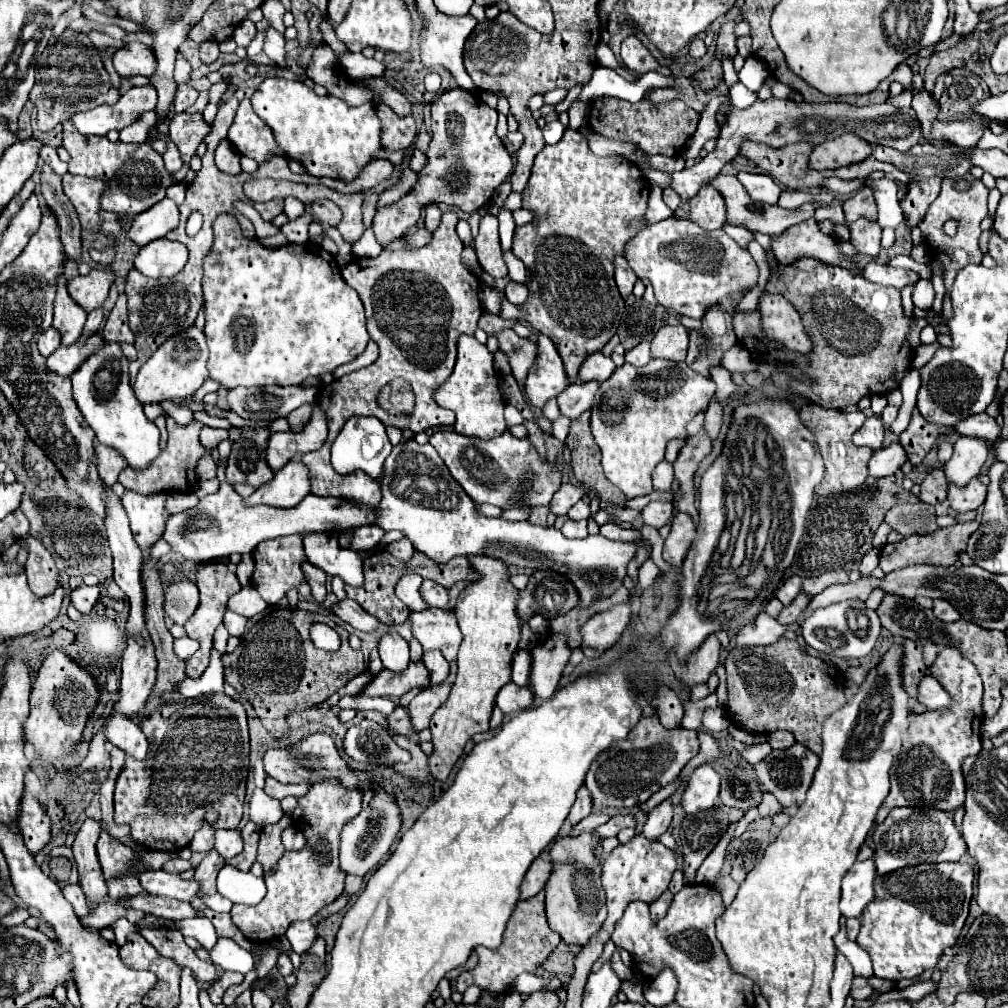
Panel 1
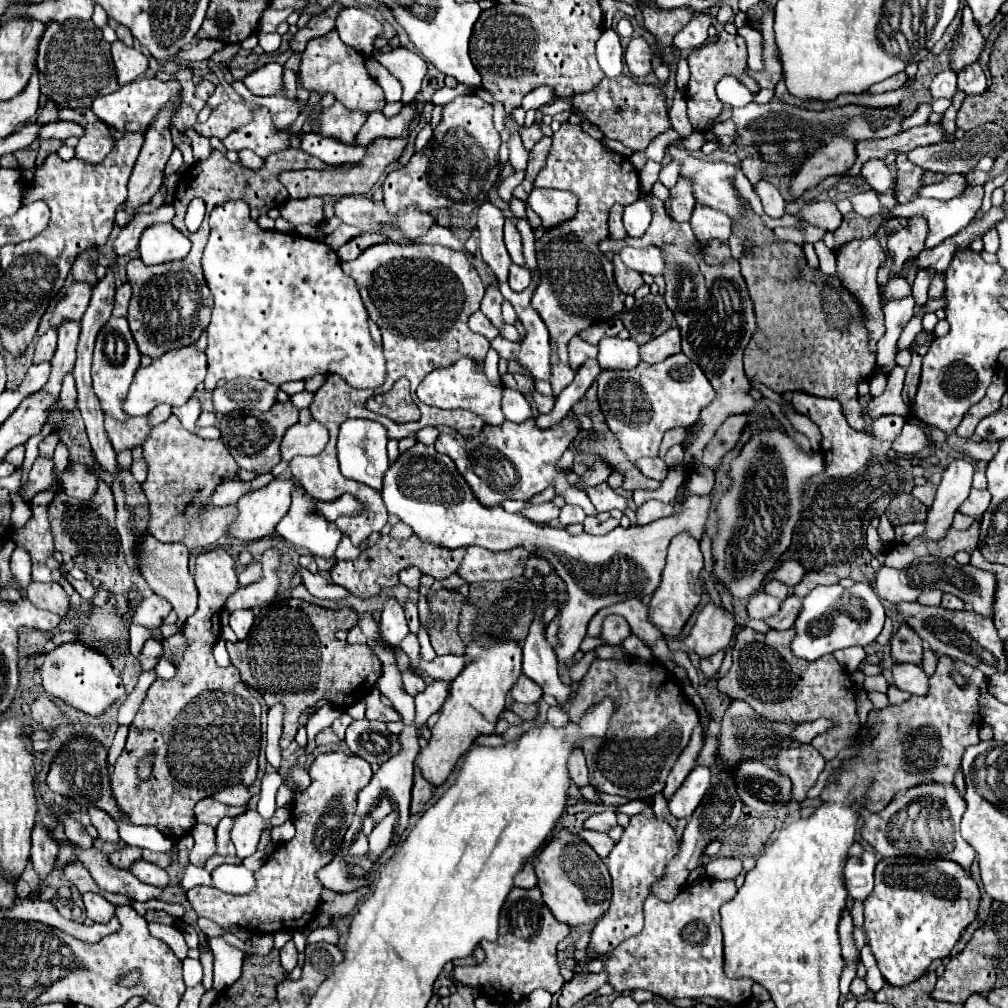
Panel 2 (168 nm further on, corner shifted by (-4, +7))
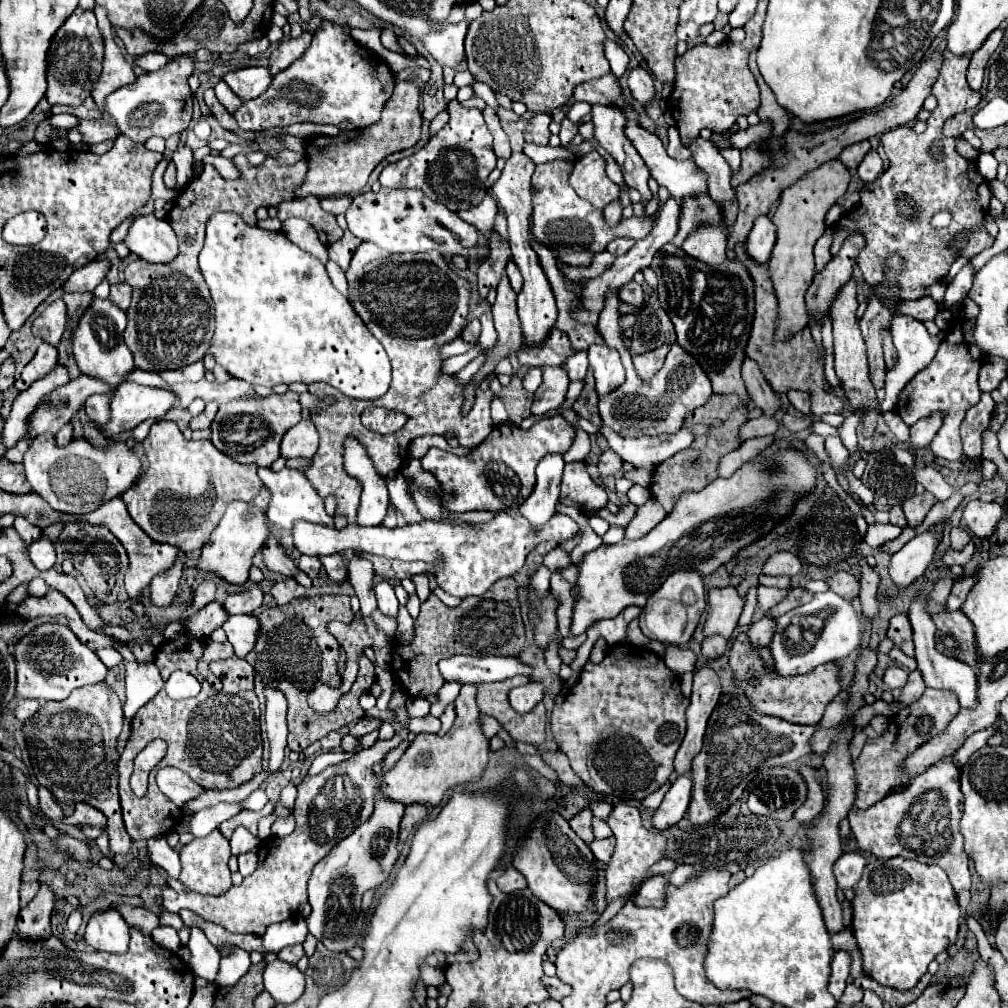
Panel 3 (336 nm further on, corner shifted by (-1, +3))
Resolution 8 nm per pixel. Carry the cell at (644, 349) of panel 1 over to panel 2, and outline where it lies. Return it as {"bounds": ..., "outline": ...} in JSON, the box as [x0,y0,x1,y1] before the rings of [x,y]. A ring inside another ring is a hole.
{"bounds":[598,336,640,370],"outline":[[[618,336],[604,338],[598,342],[598,364],[602,370],[630,370],[640,362],[638,344],[628,338],[622,340]]]}

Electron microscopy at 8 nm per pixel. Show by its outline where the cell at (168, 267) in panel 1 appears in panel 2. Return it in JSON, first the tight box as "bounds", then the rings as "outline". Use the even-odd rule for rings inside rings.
{"bounds":[138,222,190,264],"outline":[[[156,222],[142,232],[138,252],[144,264],[164,264],[182,260],[190,252],[190,240],[170,222]]]}

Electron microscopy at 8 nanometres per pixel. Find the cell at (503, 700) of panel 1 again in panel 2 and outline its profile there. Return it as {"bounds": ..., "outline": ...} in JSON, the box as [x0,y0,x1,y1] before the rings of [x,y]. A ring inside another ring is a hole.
{"bounds":[510,674,542,704],"outline":[[[522,674],[518,678],[518,682],[512,686],[510,694],[512,694],[512,700],[516,700],[516,702],[532,704],[532,702],[538,702],[542,698],[542,688]]]}

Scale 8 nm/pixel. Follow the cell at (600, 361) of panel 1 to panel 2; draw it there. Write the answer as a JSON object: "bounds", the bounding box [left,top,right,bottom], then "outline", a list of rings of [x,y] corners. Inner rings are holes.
{"bounds":[568,336,598,370],"outline":[[[574,336],[570,340],[568,358],[570,358],[570,368],[572,370],[578,370],[578,366],[582,366],[582,362],[588,360],[588,358],[596,358],[596,354],[598,354],[598,346],[592,346],[592,344],[584,342],[580,336]]]}

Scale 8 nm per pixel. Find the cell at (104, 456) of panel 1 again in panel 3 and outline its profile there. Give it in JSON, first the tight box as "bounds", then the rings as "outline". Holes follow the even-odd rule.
{"bounds":[85,394,111,426],"outline":[[[93,394],[91,398],[87,398],[85,402],[85,412],[87,416],[99,424],[99,426],[105,426],[111,418],[111,408],[109,408],[109,396],[107,394]]]}

